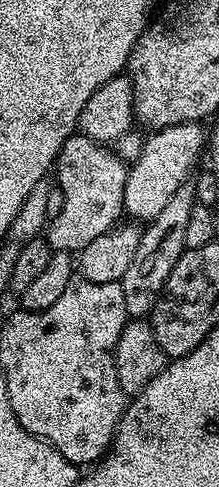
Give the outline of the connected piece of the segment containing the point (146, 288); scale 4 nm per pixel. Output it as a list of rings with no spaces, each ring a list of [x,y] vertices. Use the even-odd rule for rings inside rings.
[[[188,181],[169,197],[165,209],[157,213],[142,228],[143,236],[137,245],[137,254],[133,257],[129,269],[125,269],[121,280],[123,292],[125,293],[125,309],[131,319],[143,319],[150,316],[155,302],[159,300],[159,294],[165,289],[165,281],[169,281],[169,273],[173,273],[173,265],[181,257],[181,253],[187,250],[185,245],[185,233],[189,226],[189,213],[195,208],[195,185]]]

